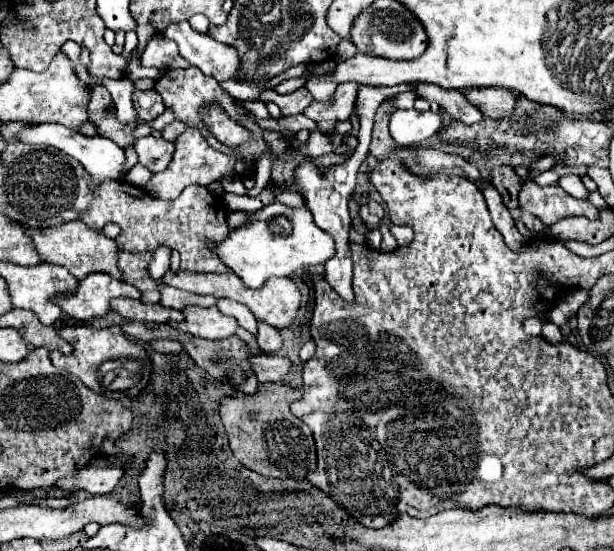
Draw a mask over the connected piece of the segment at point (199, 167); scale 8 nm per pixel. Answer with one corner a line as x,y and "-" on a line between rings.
188,127
178,139
176,139
176,153
174,153
174,159
170,163
170,167
162,173
156,173
150,183
146,185
146,191
158,199
176,199
184,187
188,185
210,185
212,181
216,181
218,177
222,175
240,175
242,173
242,157
236,155
236,153
220,153
216,149
212,149
204,135
196,129
196,127

